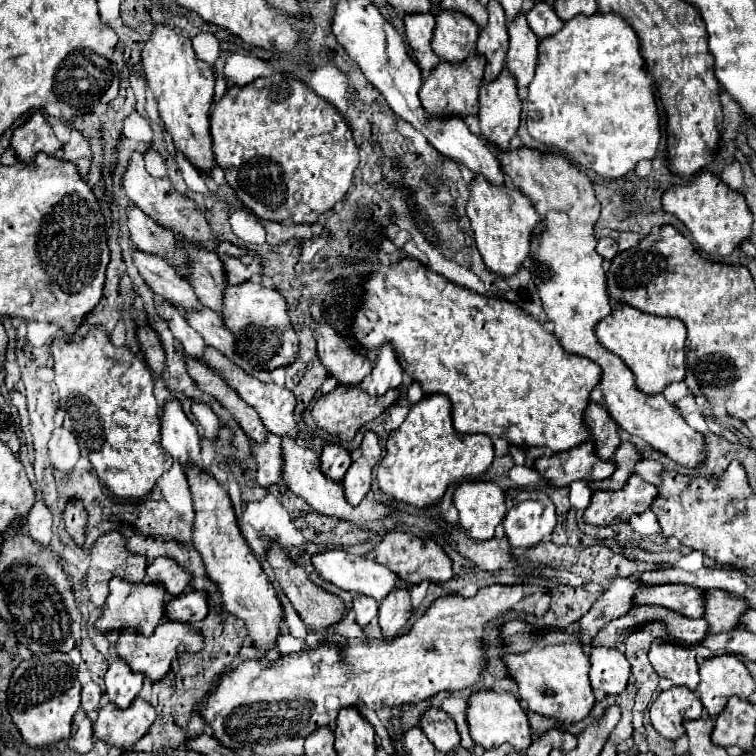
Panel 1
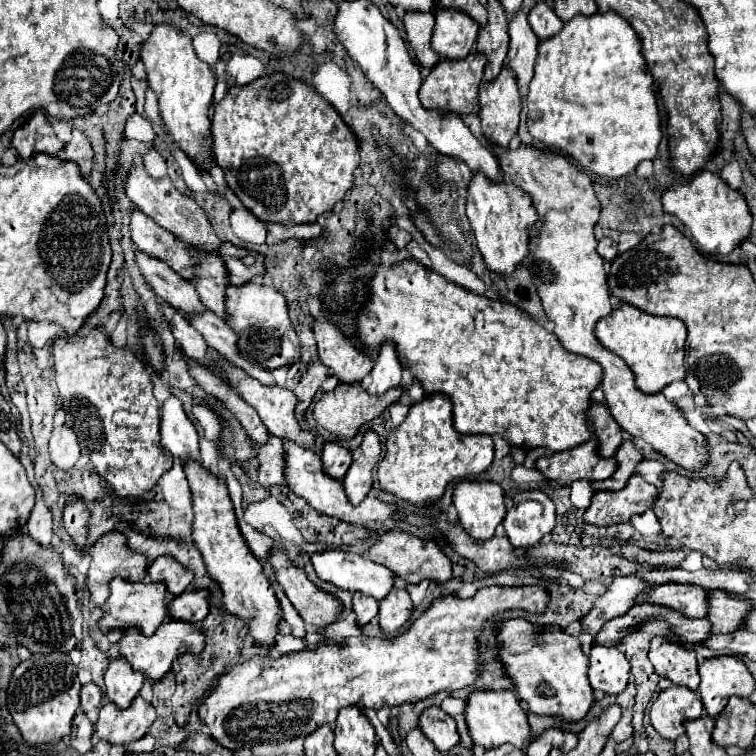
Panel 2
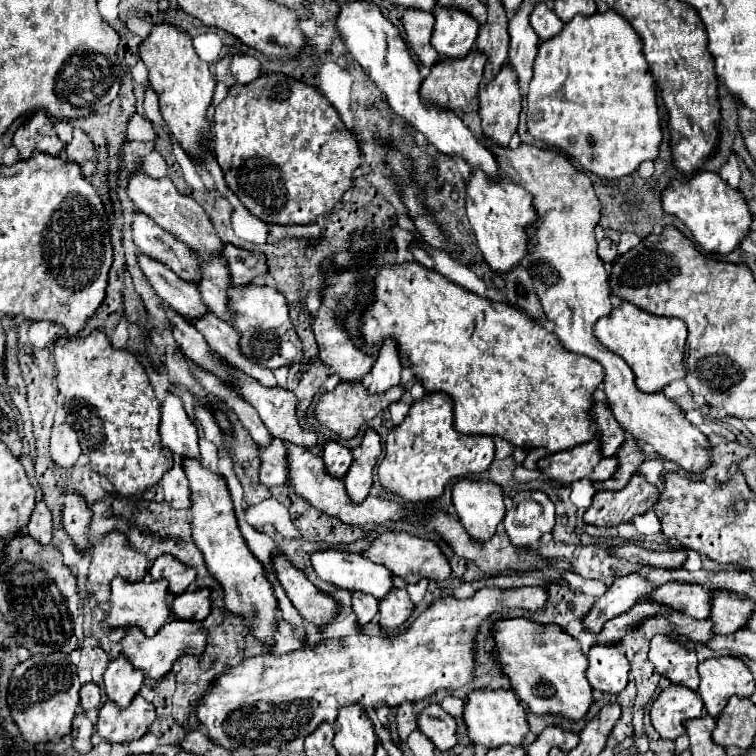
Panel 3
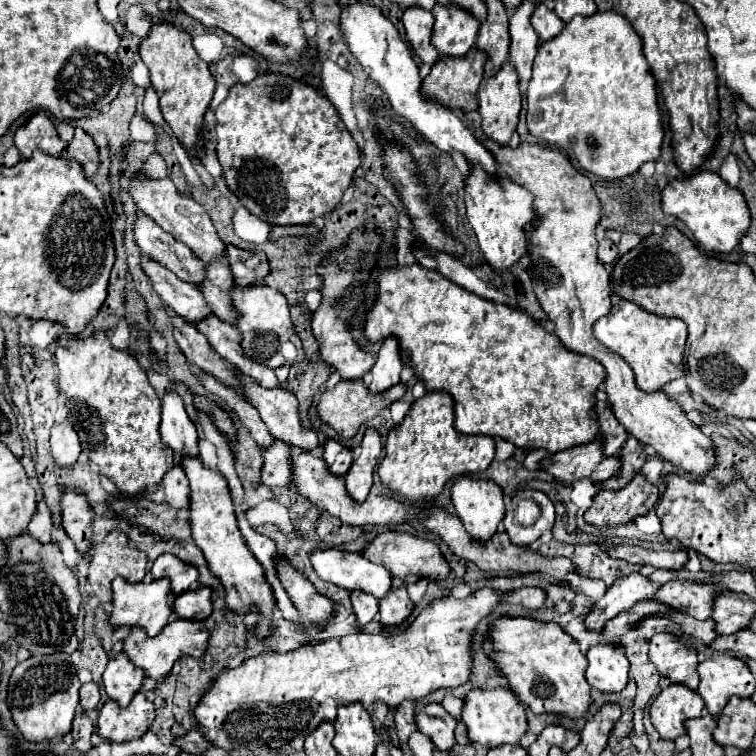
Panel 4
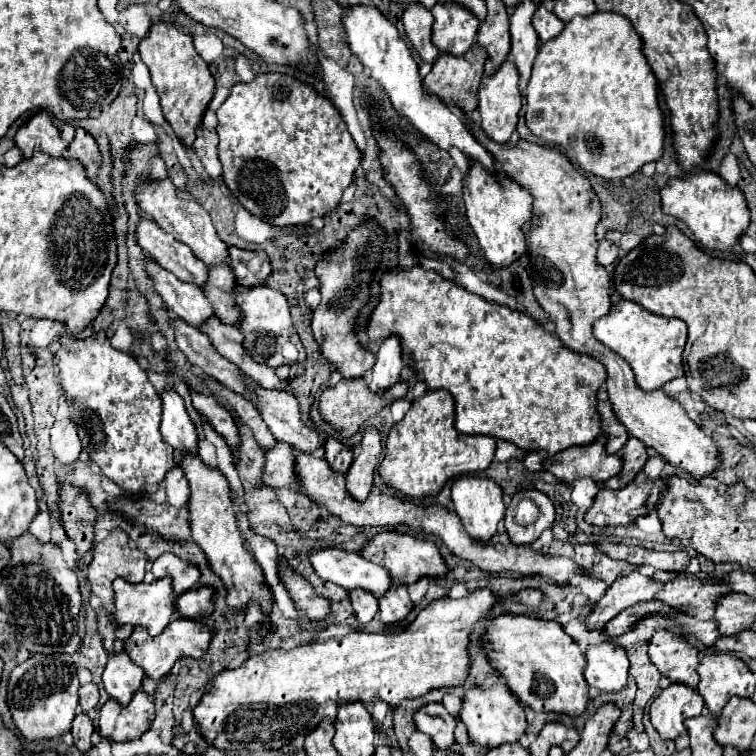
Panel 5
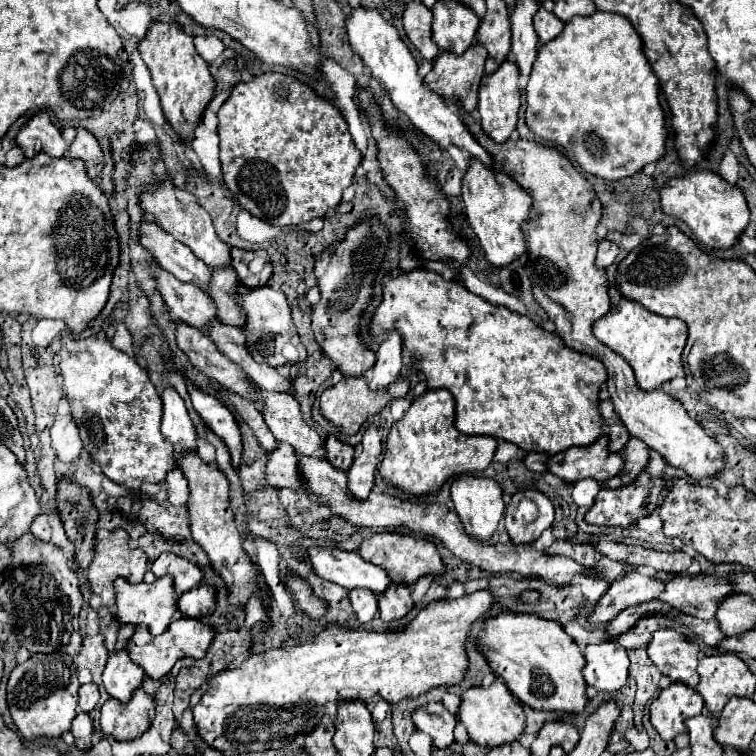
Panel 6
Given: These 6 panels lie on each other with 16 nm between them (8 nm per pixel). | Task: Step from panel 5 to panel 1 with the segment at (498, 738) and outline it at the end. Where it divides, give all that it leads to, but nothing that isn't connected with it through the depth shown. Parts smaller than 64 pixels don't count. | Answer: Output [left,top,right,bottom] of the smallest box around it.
[466,690,532,752]

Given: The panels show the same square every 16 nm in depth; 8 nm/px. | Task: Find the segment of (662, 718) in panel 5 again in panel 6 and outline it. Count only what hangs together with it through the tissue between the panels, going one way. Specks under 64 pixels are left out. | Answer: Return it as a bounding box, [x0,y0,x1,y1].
[650,682,704,740]

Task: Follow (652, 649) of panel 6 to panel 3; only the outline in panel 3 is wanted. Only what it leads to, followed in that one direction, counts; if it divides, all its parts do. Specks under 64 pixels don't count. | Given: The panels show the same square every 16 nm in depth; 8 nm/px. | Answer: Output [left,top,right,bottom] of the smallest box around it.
[648,634,700,690]

